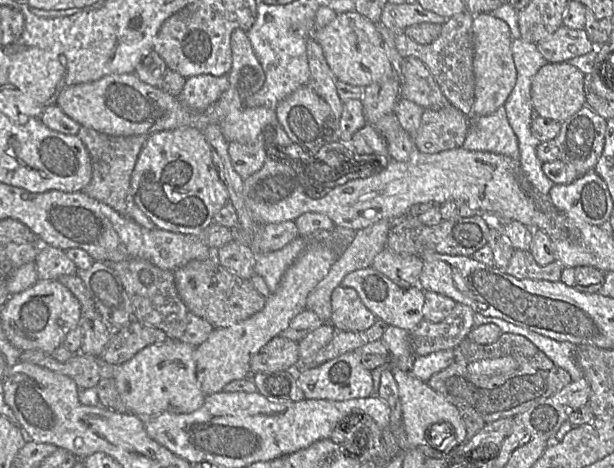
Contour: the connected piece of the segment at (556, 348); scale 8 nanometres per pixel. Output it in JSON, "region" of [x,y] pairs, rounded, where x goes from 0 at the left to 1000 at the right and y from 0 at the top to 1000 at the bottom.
{"region":[[[774,669],[772,699],[805,690],[819,712],[836,712],[857,720],[873,741],[876,741],[906,782],[922,791],[933,814],[941,812],[950,803],[950,795],[936,771],[936,752],[940,737],[927,729],[907,729],[896,720],[881,716],[855,699],[826,688],[816,679],[788,675]]]}

